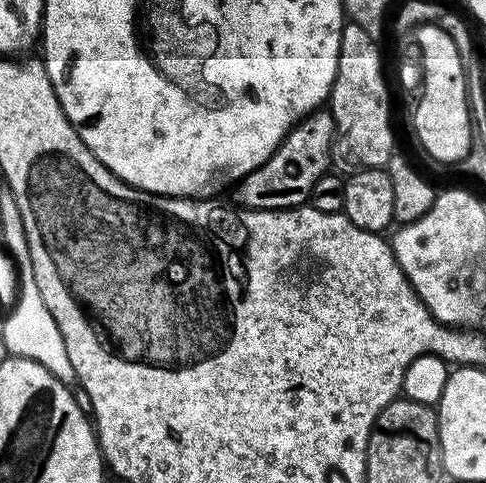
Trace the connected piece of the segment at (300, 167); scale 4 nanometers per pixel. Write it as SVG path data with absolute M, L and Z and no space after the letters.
M328 110L312 112L283 140L268 162L233 185L233 203L239 208L251 208L257 212L303 207L315 195L323 176L331 171L330 155L333 157L335 152L334 115Z

